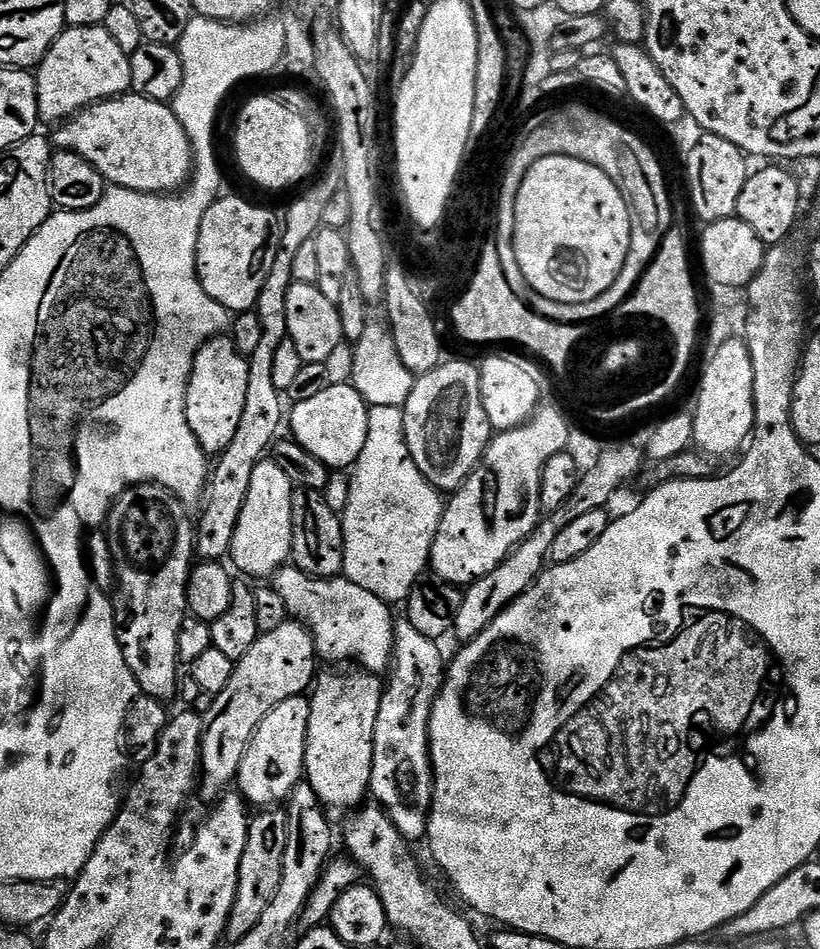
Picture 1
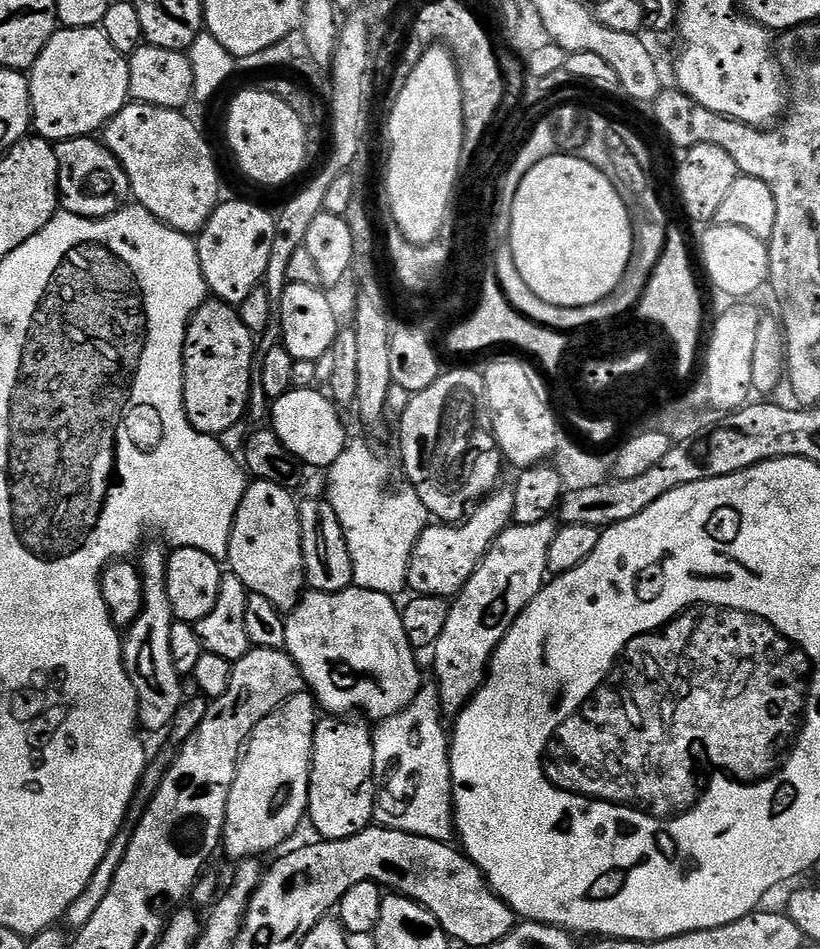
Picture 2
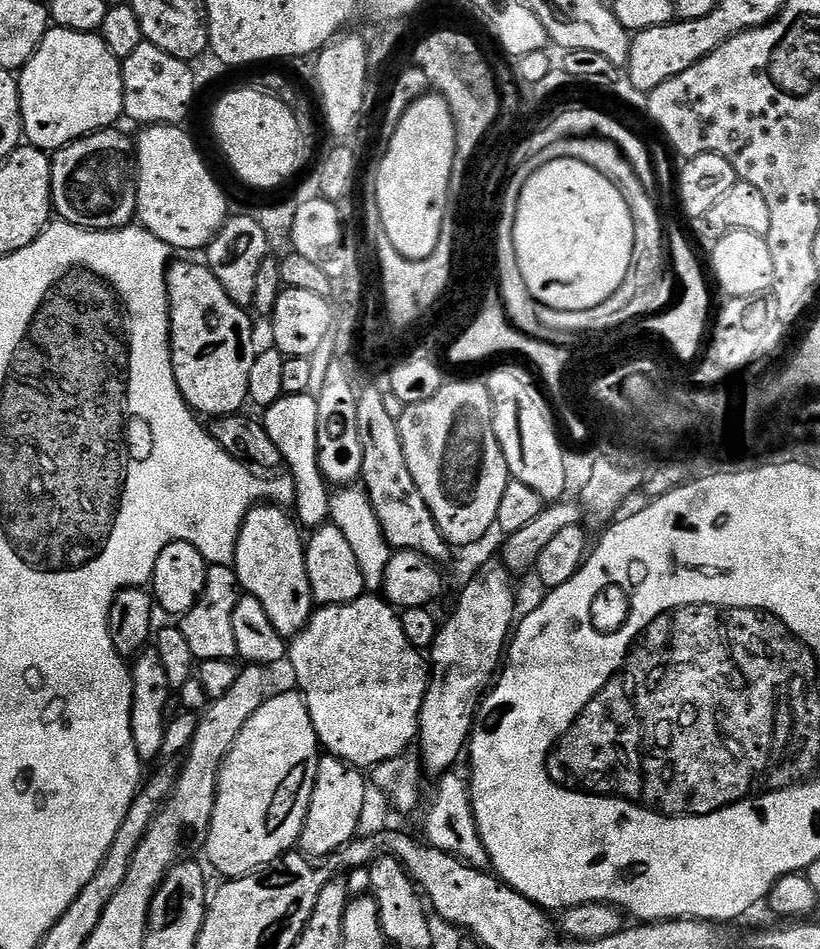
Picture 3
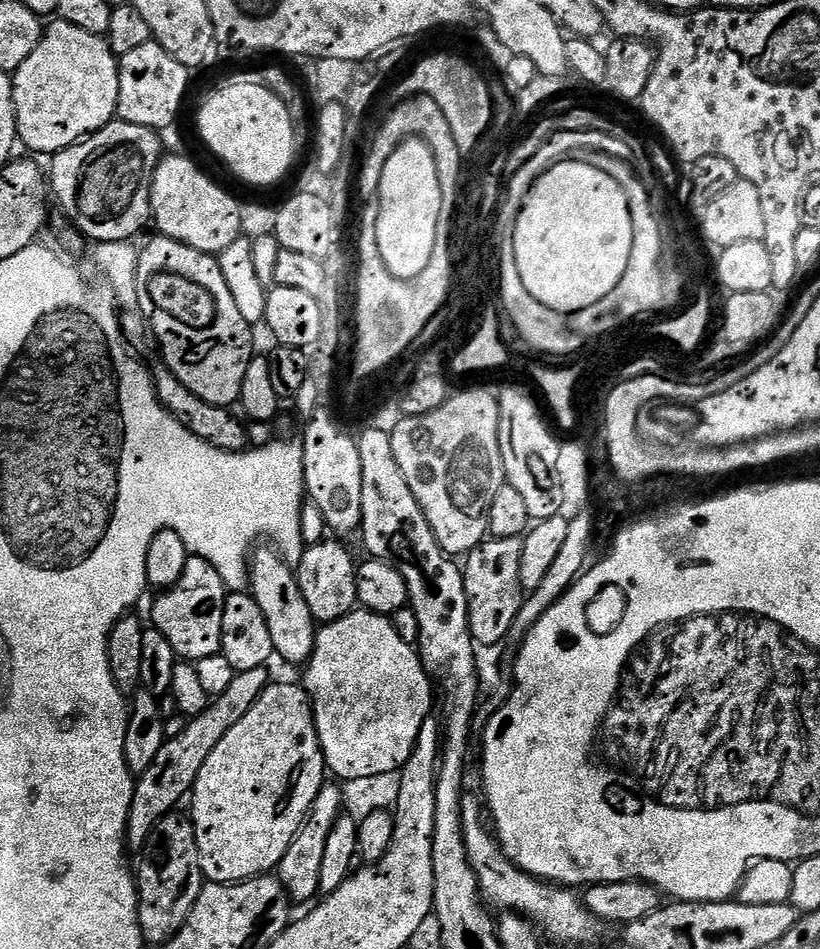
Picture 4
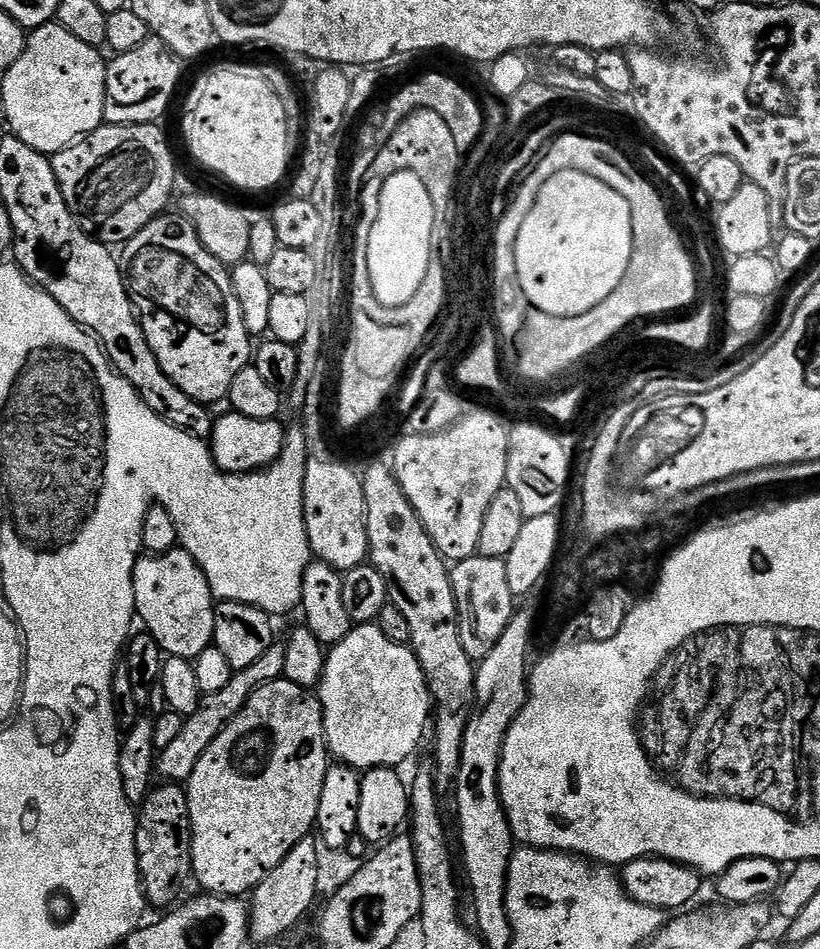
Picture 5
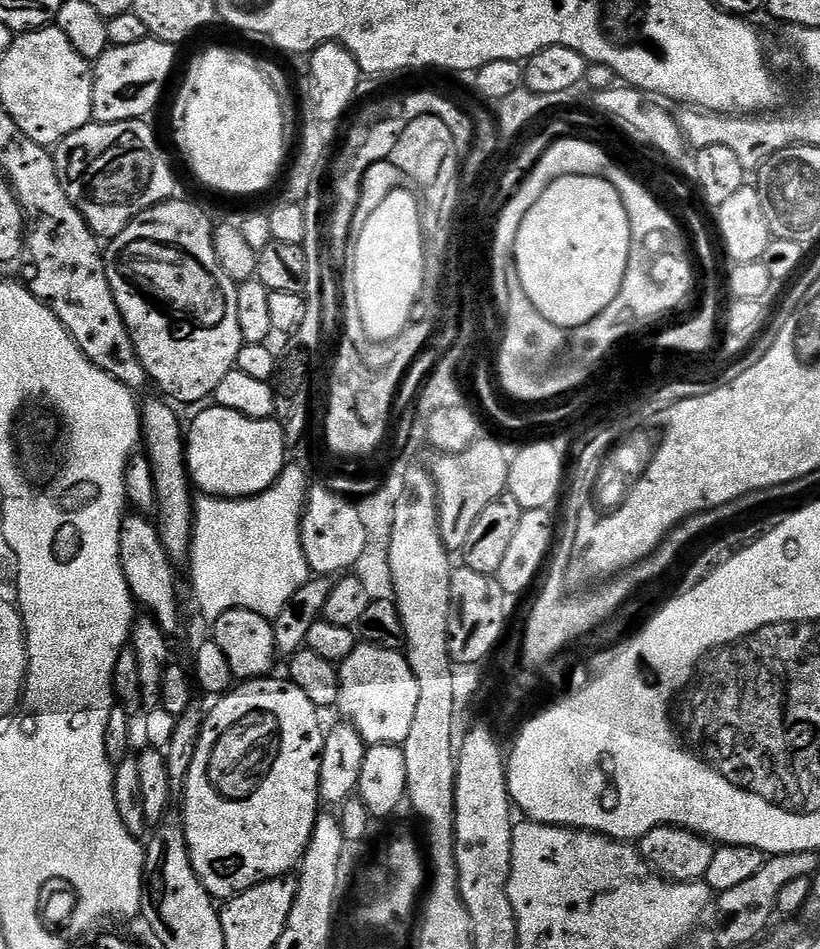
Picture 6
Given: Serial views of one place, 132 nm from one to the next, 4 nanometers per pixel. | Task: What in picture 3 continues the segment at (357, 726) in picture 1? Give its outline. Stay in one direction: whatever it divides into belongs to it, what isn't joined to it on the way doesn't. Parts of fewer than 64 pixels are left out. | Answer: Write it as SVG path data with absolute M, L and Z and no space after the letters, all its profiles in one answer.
M321 755L306 822L298 841L299 851L309 858L327 858L335 856L340 849L357 839L362 804L369 787L369 781L361 769L352 767L336 756Z

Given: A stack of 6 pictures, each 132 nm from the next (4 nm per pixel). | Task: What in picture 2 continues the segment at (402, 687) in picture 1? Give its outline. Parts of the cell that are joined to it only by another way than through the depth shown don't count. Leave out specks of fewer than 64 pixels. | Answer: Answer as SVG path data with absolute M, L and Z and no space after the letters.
M435 686L421 687L420 692L398 714L379 721L374 728L374 774L376 783L375 823L382 828L393 828L406 834L418 834L422 838L434 838L445 842L453 839L456 818L452 811L452 767L450 766L450 736L444 732L446 717L440 711L440 692Z

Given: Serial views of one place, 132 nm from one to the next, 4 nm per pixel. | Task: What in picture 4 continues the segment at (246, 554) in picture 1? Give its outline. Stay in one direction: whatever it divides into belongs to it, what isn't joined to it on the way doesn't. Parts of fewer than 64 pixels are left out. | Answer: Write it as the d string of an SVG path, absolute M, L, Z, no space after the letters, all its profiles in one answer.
M260 546L251 553L250 594L258 602L258 610L262 610L266 626L270 626L273 653L288 664L307 665L316 645L318 621L310 614L306 598L302 598L293 565L286 563L275 547Z

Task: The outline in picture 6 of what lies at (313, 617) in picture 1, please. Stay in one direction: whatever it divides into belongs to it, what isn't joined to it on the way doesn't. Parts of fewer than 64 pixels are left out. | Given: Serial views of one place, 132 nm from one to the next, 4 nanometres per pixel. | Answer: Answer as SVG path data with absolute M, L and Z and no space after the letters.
M367 642L357 643L356 649L339 665L340 697L336 703L343 719L358 730L365 745L403 745L418 706L418 678L408 664L403 651L379 648Z

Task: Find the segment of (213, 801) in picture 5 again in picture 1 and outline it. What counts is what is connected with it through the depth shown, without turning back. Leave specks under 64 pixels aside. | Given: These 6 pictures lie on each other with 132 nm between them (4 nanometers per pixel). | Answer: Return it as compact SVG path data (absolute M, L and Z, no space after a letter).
M307 695L286 698L286 702L278 702L266 718L258 726L250 746L240 763L238 785L240 792L249 805L276 806L287 801L296 785L301 783L304 771L304 755L306 754L306 738L310 726L311 699Z

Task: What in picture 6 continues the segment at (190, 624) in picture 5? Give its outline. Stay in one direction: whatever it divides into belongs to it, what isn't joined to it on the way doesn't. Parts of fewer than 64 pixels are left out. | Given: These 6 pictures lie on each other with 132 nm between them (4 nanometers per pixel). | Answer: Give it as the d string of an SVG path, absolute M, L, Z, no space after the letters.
M125 515L120 535L120 561L133 601L145 608L144 612L156 621L164 633L178 631L184 624L184 608L180 605L180 576L176 573L177 565L162 546L160 531L149 517Z

